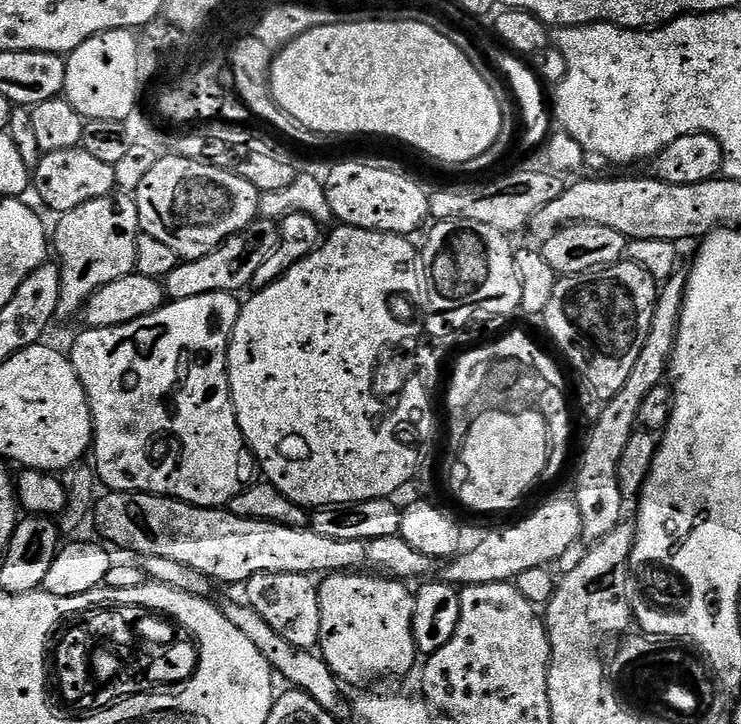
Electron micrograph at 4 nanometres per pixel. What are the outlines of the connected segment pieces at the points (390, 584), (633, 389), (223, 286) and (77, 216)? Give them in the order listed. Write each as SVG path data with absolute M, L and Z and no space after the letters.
M337 572L325 575L318 587L322 618L318 652L337 680L345 685L368 684L387 676L404 676L416 660L418 664L412 633L416 598L407 583L380 574Z
M673 274L663 281L656 297L650 334L646 334L646 346L642 346L642 354L638 354L638 359L634 361L634 371L630 378L626 378L622 390L614 394L614 398L603 401L601 408L604 409L584 444L584 457L581 458L580 469L576 472L574 499L585 541L588 539L588 542L595 542L606 538L606 534L610 534L610 530L614 530L622 522L623 516L620 515L626 508L626 502L622 498L622 490L618 490L618 462L622 462L622 450L626 450L626 442L630 442L633 432L637 431L642 400L646 398L646 394L650 394L650 390L654 390L654 386L665 383L669 375L687 285L688 278L684 274Z
M258 218L245 232L239 232L231 236L226 242L222 242L210 254L206 254L197 260L186 260L177 263L174 270L165 276L162 283L169 301L185 300L186 298L198 298L202 294L214 294L215 292L239 293L239 288L247 289L254 278L254 270L278 250L280 241L280 225L274 219L264 220Z
M131 195L94 198L74 210L63 213L54 228L54 252L60 255L60 297L57 317L62 321L79 313L84 304L102 286L135 273L136 243L142 231L138 206Z

